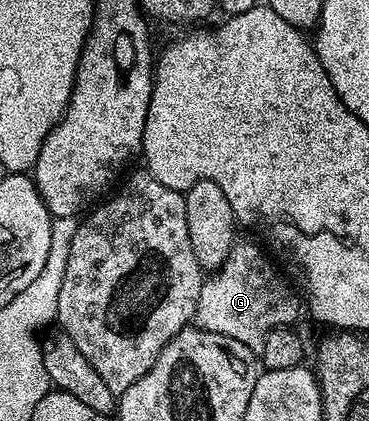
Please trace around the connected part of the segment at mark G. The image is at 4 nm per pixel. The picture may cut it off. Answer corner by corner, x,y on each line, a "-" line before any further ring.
238,240
231,247
227,259
220,269
210,272
202,280
199,291
199,303
197,304
196,324
207,331
215,331
219,335
227,335
231,339
239,339
249,349
260,350
265,342
265,337
273,329
289,327
294,324
293,320
303,313
303,301
289,290
289,285
273,270
271,262
265,258
265,253
257,245
249,241

